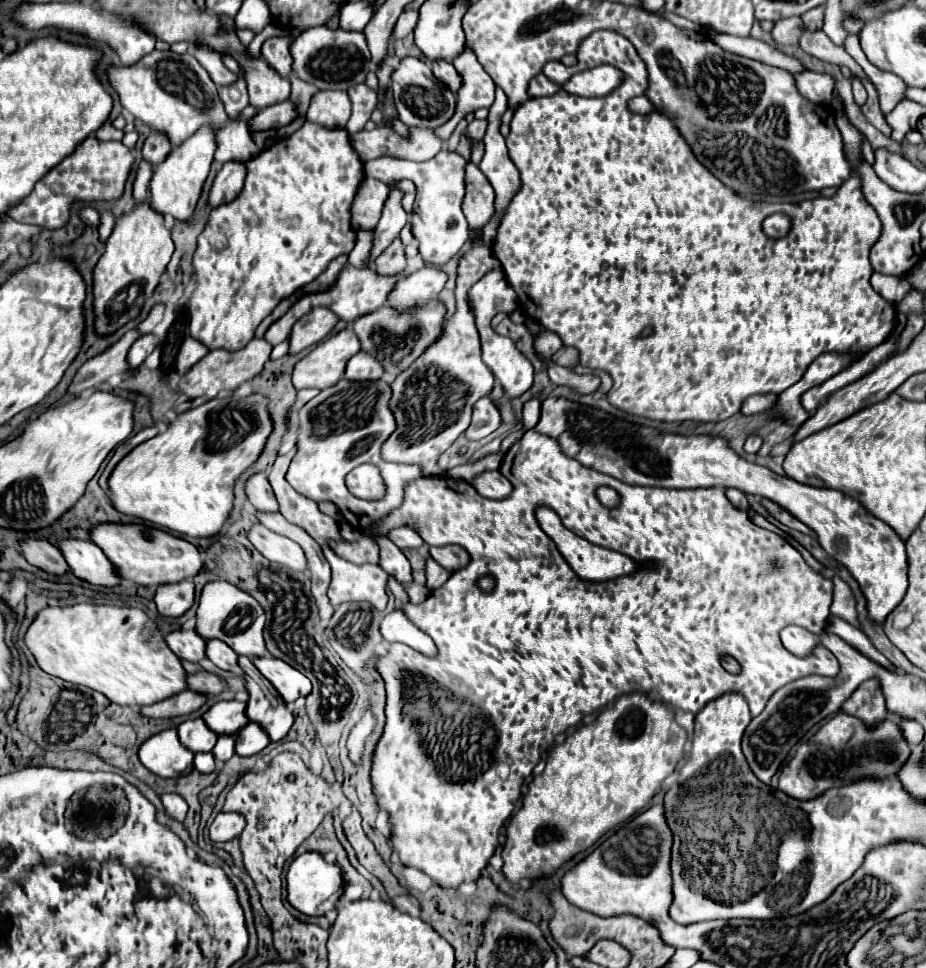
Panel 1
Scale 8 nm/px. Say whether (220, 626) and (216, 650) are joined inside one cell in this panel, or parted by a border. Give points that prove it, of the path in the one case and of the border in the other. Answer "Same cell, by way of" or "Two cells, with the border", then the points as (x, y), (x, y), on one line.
Two cells, with the border (207, 640), (221, 639), (222, 641), (224, 641), (224, 643), (230, 645), (231, 650), (236, 651), (236, 653), (239, 656)

